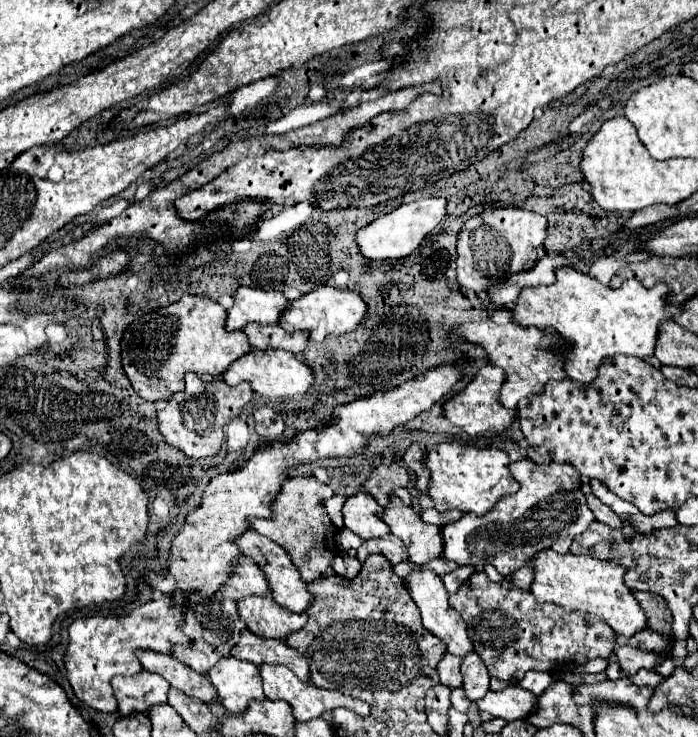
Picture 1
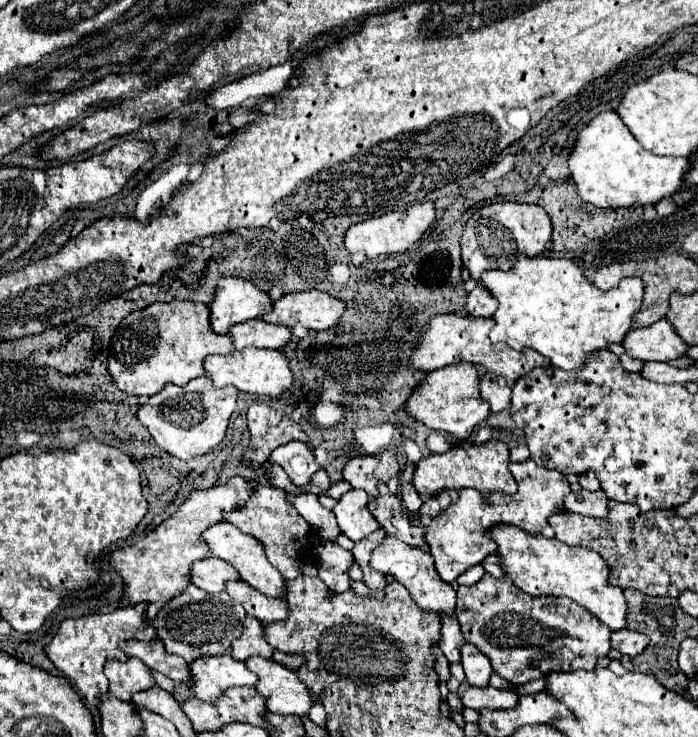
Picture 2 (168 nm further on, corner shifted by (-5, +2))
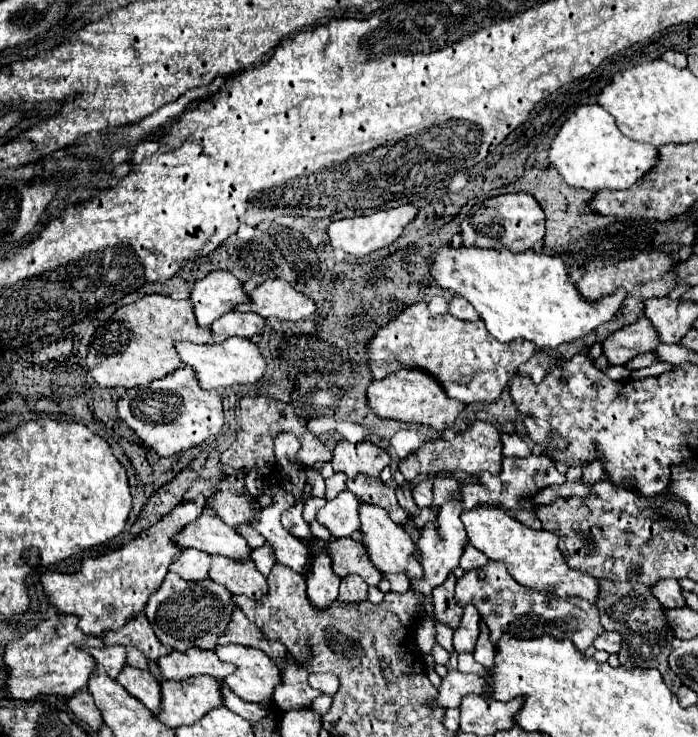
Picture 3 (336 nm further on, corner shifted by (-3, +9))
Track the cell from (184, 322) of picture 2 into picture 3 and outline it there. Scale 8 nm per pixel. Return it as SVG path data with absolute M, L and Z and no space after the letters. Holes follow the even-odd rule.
M151 294L133 304L121 306L95 330L85 358L87 370L103 388L147 386L181 366L179 354L173 348L173 342L177 340L207 344L211 342L211 332L197 324L189 300L173 300L169 296Z

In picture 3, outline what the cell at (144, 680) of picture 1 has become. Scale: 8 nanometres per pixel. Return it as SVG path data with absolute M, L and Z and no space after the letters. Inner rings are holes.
M123 646L87 648L87 652L91 652L91 656L95 658L95 662L99 662L111 678L115 678L121 672L121 668L127 664L125 662L125 648Z

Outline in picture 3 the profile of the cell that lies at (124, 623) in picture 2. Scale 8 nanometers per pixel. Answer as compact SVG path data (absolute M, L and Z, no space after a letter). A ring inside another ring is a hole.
M55 616L5 646L3 664L9 672L7 698L25 702L31 702L43 694L71 698L75 690L87 686L89 674L95 668L95 660L83 650L85 634L77 622L79 620L75 616Z

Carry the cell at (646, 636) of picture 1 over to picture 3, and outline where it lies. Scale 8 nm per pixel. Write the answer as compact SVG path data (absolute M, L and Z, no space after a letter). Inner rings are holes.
M603 632L601 636L595 638L593 646L597 650L605 650L609 654L617 654L621 650L621 636L619 636L619 632Z

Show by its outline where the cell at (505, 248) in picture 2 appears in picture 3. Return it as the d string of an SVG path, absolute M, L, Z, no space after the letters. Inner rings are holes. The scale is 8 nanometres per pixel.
M501 194L477 202L461 222L461 234L465 246L479 248L515 248L517 252L531 250L535 242L545 236L545 214L531 194Z

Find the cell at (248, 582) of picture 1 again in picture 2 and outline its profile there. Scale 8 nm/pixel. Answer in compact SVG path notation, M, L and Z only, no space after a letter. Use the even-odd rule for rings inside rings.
M205 557L193 565L193 585L197 585L199 589L219 593L225 591L225 583L233 579L241 579L241 577L223 559Z

